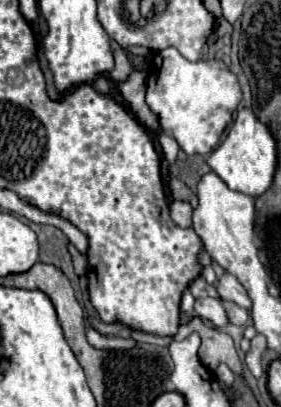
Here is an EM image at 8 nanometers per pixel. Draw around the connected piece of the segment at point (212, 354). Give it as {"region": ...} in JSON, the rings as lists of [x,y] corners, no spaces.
{"region":[[[198,316],[190,322],[188,326],[188,332],[198,332],[200,338],[202,338],[202,346],[200,346],[200,360],[202,364],[208,368],[208,370],[216,370],[216,366],[220,362],[228,364],[230,370],[234,374],[242,374],[242,364],[238,360],[238,354],[236,354],[236,348],[234,348],[234,342],[232,338],[226,334],[226,332],[220,332],[216,328],[210,328],[206,326]]]}

